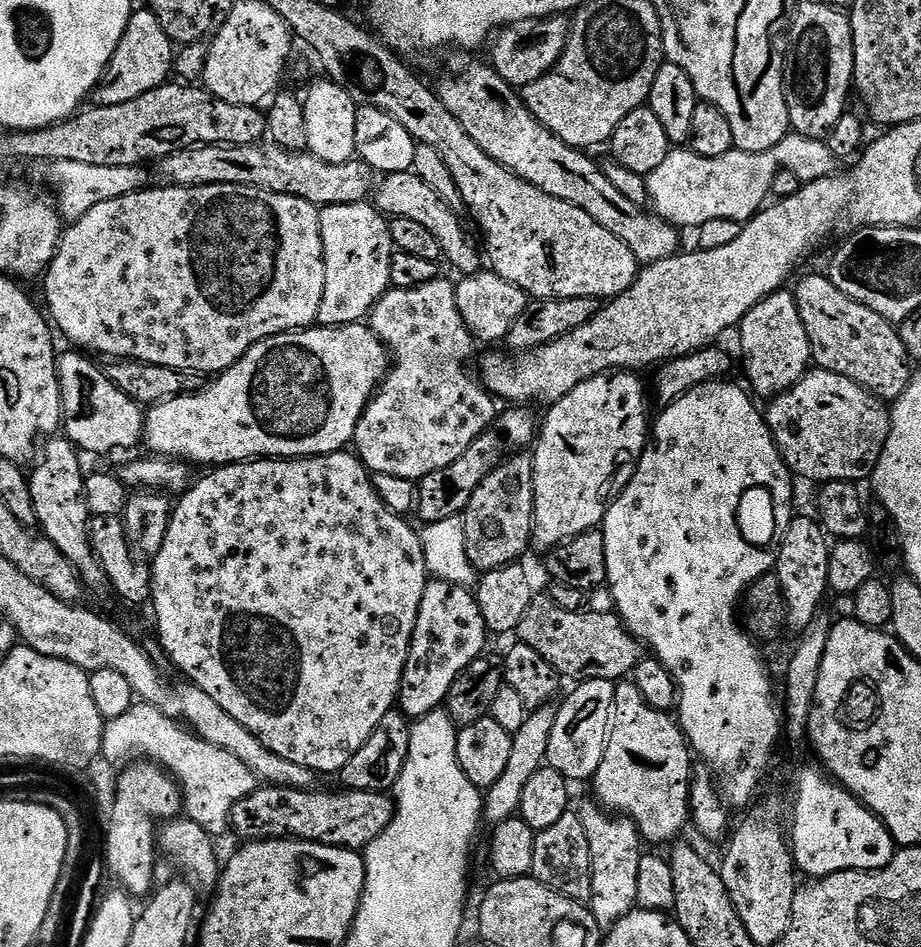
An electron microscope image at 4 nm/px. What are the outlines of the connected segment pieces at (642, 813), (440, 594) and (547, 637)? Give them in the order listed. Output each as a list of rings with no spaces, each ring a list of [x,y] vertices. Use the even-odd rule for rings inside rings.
[[[634,682],[617,683],[612,703],[612,721],[608,724],[608,741],[594,777],[595,799],[609,813],[631,820],[647,843],[649,840],[652,844],[664,844],[674,839],[684,827],[689,827],[688,790],[689,781],[694,775],[692,760],[693,753],[684,739],[684,733],[680,731],[679,723],[669,713],[650,707]]]
[[[433,579],[422,594],[422,606],[418,606],[418,618],[414,626],[414,634],[410,642],[410,650],[406,658],[406,666],[400,683],[399,711],[405,717],[419,718],[427,712],[437,711],[447,701],[450,686],[474,661],[485,655],[484,643],[490,639],[490,633],[482,618],[482,610],[478,606],[475,595],[458,585],[448,584],[440,579]]]
[[[535,595],[519,623],[517,637],[546,658],[557,675],[571,682],[598,680],[615,683],[629,677],[643,659],[643,645],[624,627],[617,613],[588,611],[562,610],[549,595]]]

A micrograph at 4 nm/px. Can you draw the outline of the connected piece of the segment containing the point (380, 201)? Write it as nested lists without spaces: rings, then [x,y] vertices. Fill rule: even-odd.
[[[409,170],[407,172],[389,172],[381,180],[384,181],[381,184],[379,181],[374,188],[376,211],[384,213],[388,218],[397,216],[410,218],[413,222],[419,222],[425,230],[430,230],[430,234],[434,234],[434,238],[438,238],[438,246],[443,259],[449,260],[460,271],[461,277],[475,276],[477,272],[481,271],[482,252],[477,241],[475,244],[468,237],[467,232],[452,213],[453,207],[445,203],[438,194],[434,194],[434,190],[430,190],[430,186],[426,186],[426,182],[422,182],[422,178],[418,178],[415,172]]]

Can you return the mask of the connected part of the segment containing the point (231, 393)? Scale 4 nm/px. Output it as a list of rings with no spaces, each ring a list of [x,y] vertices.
[[[367,323],[343,324],[337,328],[325,328],[323,326],[313,326],[298,332],[283,332],[277,336],[266,338],[258,342],[247,352],[238,363],[231,368],[224,369],[215,377],[212,385],[203,390],[175,396],[169,400],[164,400],[160,404],[151,405],[147,409],[144,418],[143,443],[148,443],[148,452],[165,458],[175,458],[187,462],[189,465],[212,464],[208,466],[223,466],[237,462],[247,462],[257,458],[303,458],[306,456],[329,456],[331,452],[343,452],[356,439],[356,427],[362,418],[364,408],[369,400],[376,395],[383,379],[388,375],[390,367],[390,357],[388,349],[384,347],[371,327]]]

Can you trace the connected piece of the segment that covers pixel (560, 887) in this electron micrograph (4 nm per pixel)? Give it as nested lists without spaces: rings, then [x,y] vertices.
[[[569,810],[554,826],[536,833],[534,842],[534,862],[530,873],[531,879],[562,894],[571,900],[581,902],[592,898],[592,863],[590,862],[590,842],[586,842],[586,830],[579,815]]]

